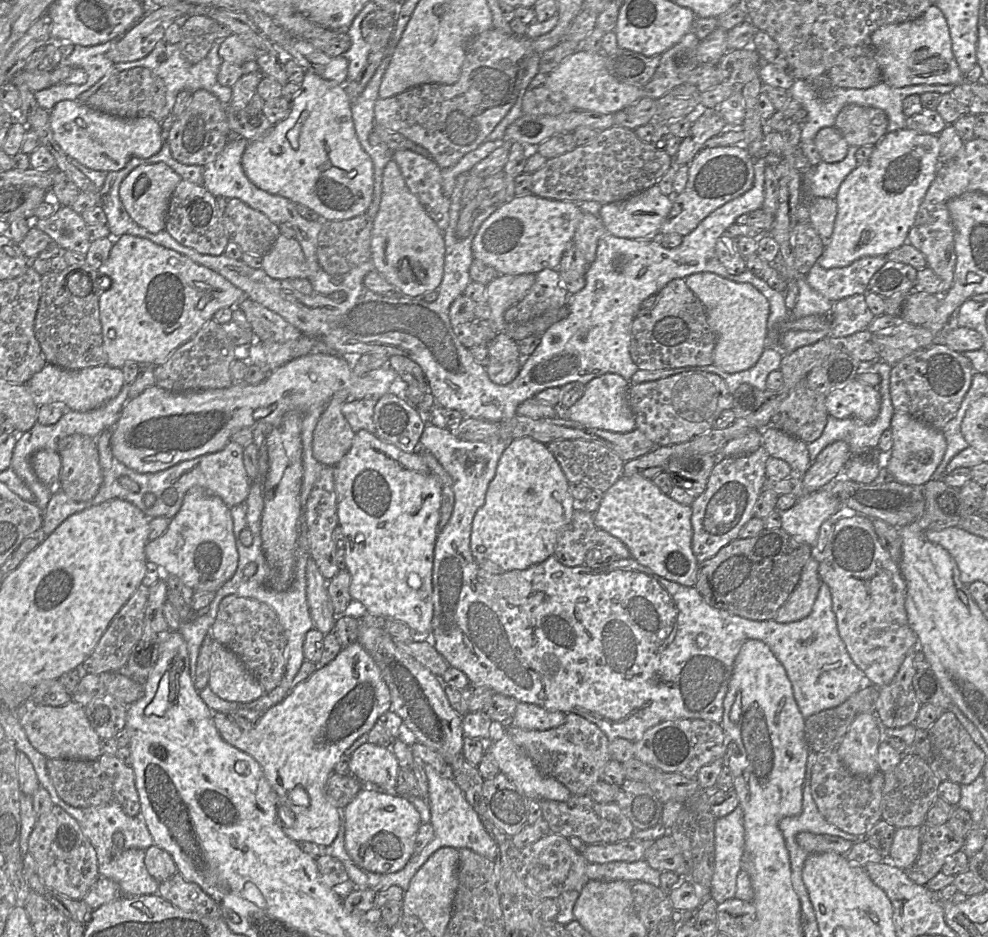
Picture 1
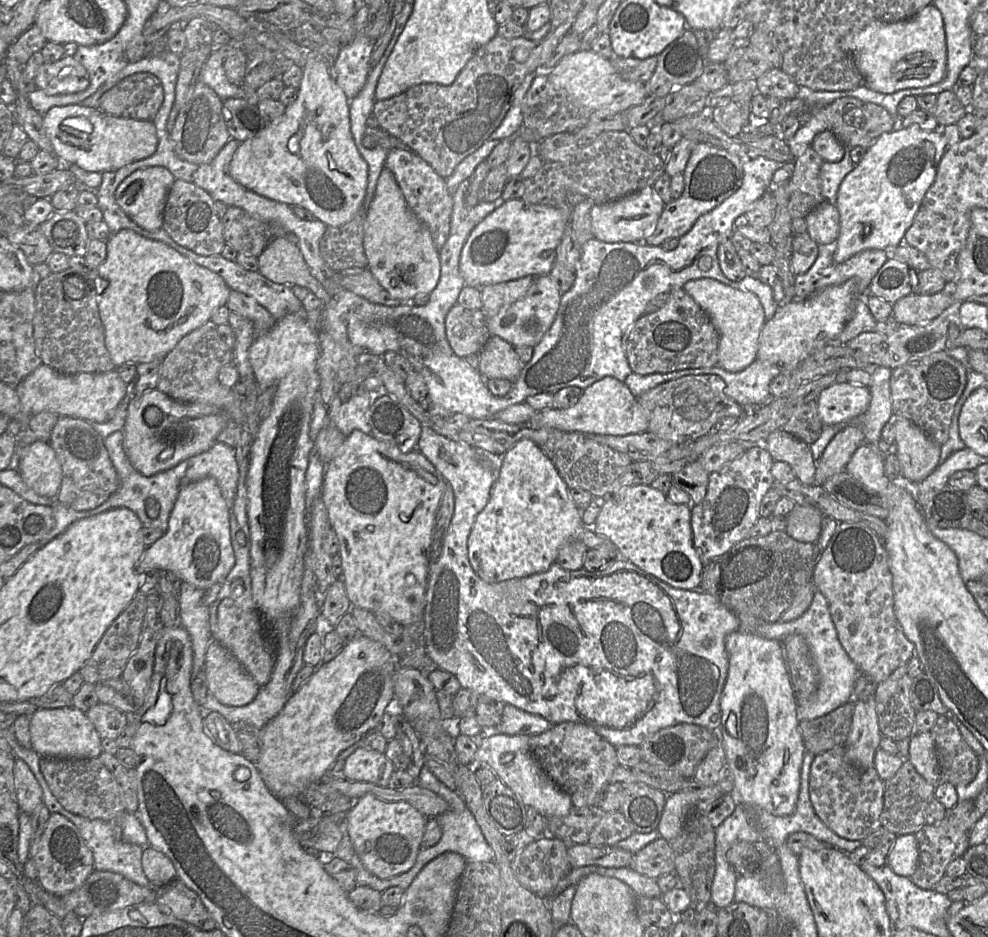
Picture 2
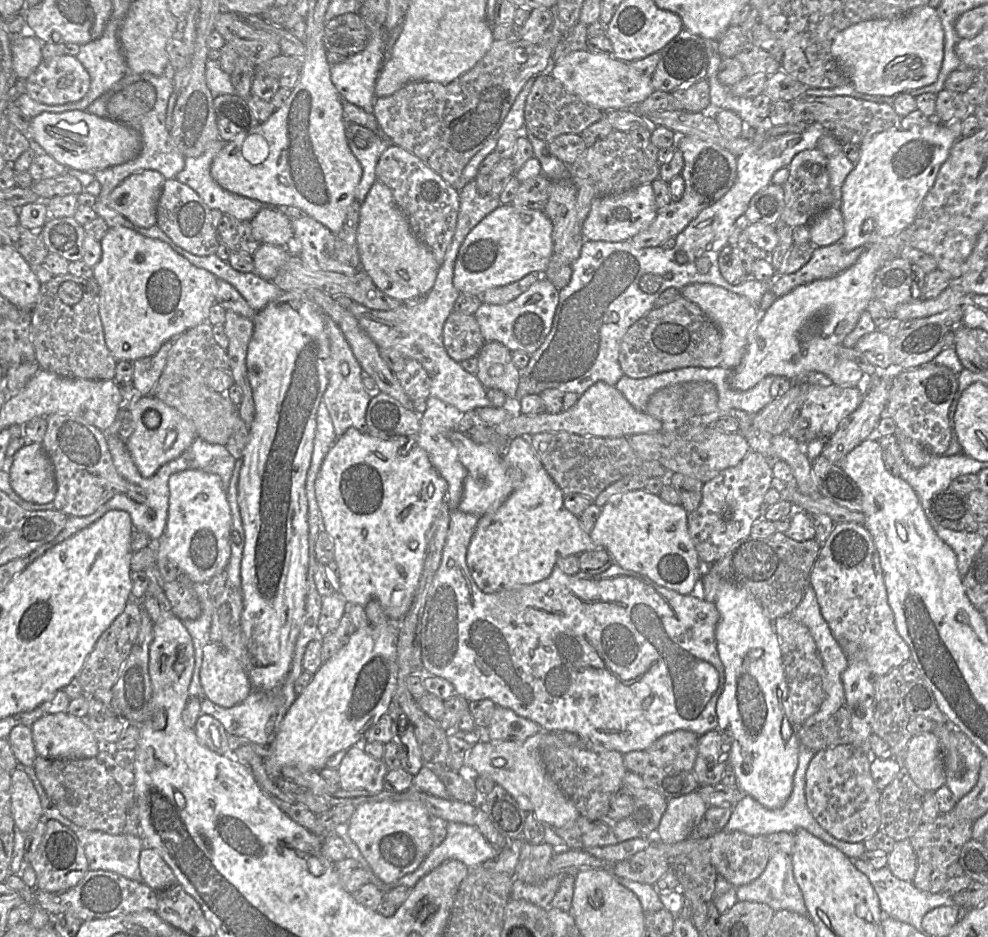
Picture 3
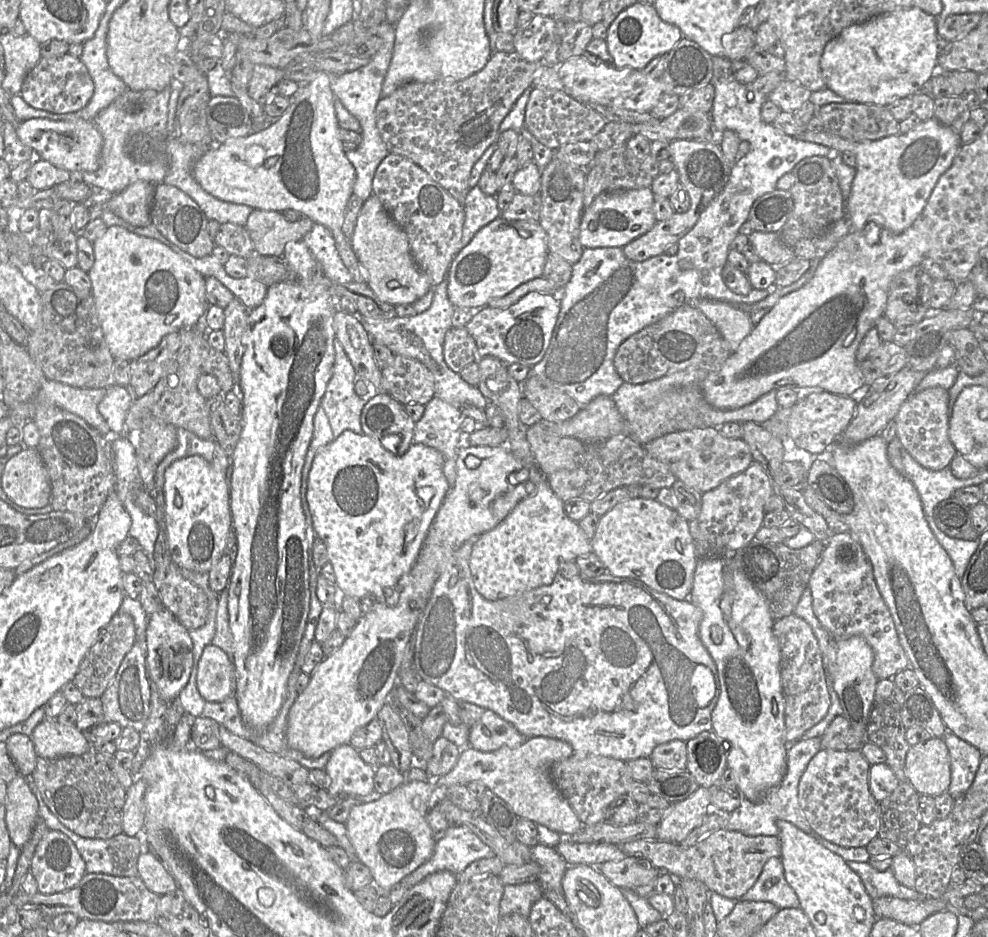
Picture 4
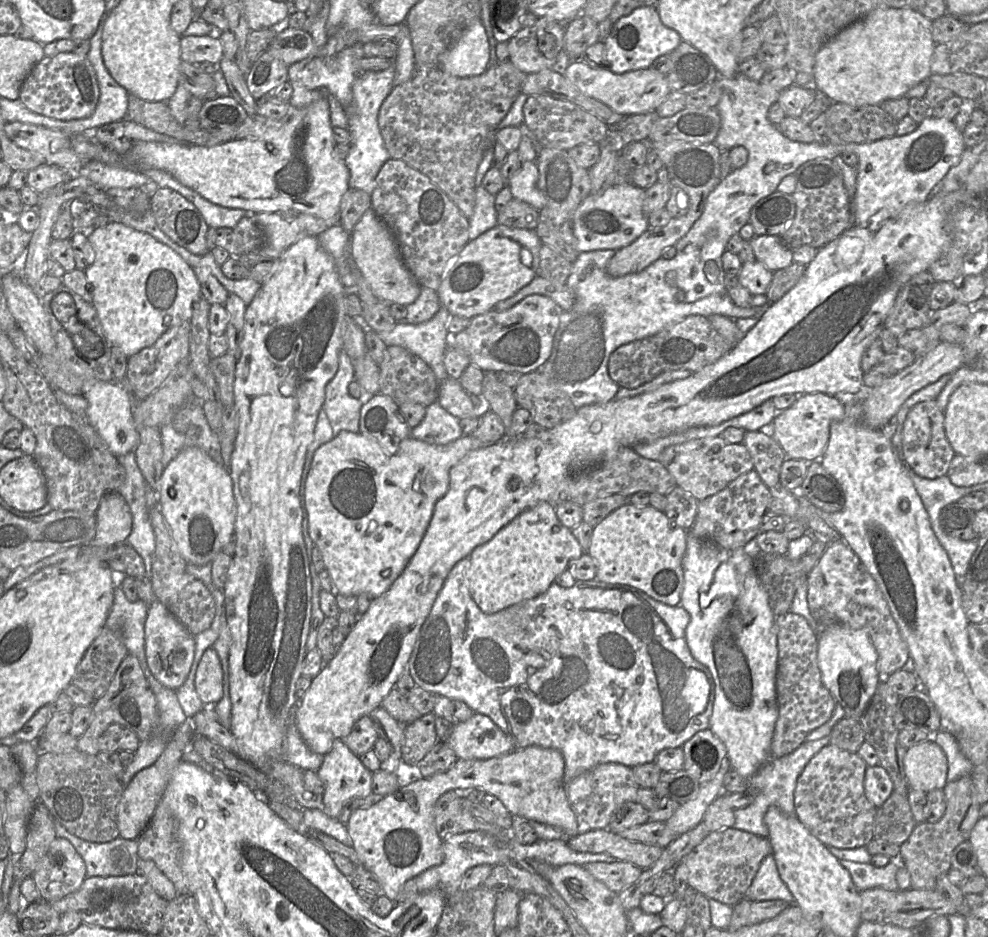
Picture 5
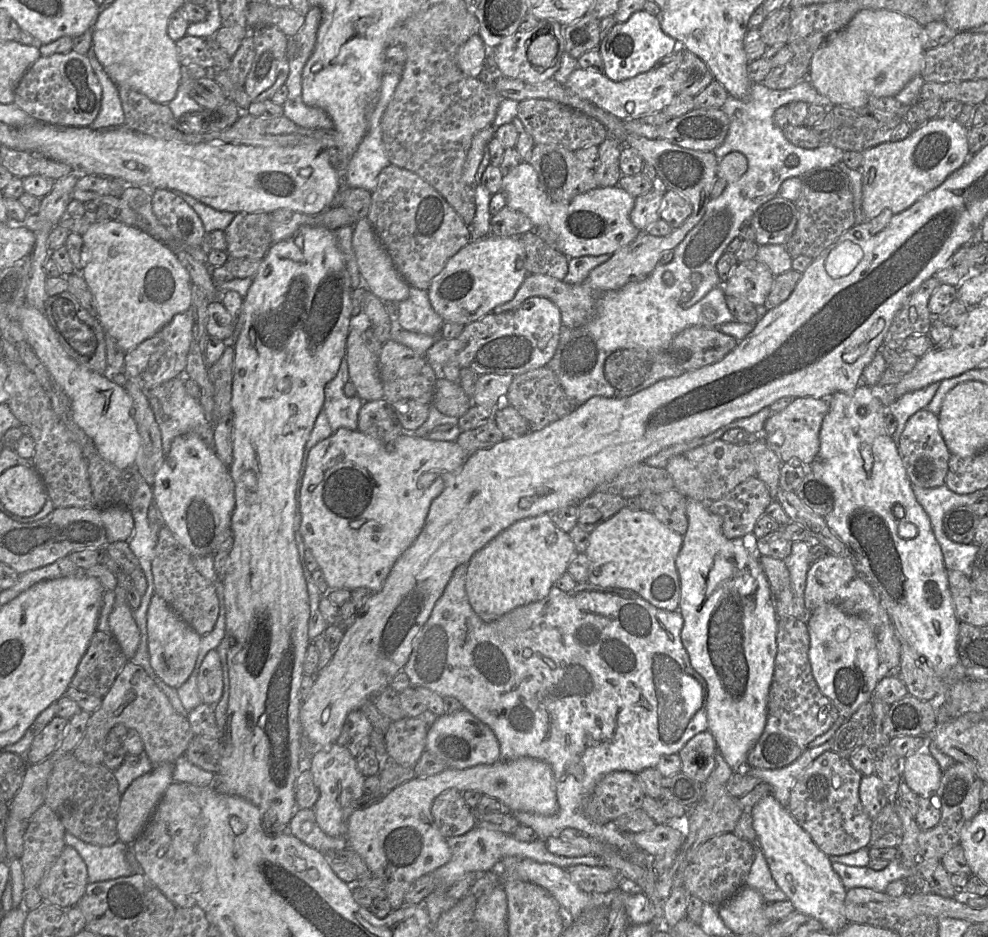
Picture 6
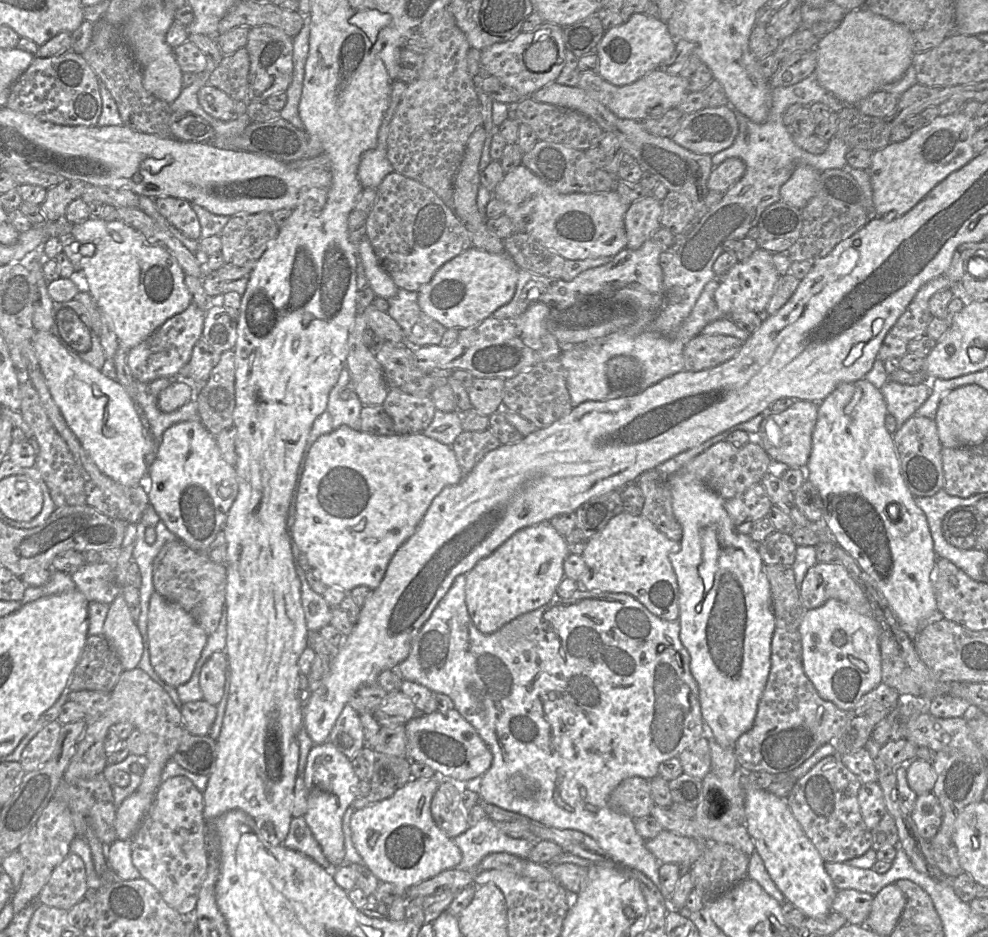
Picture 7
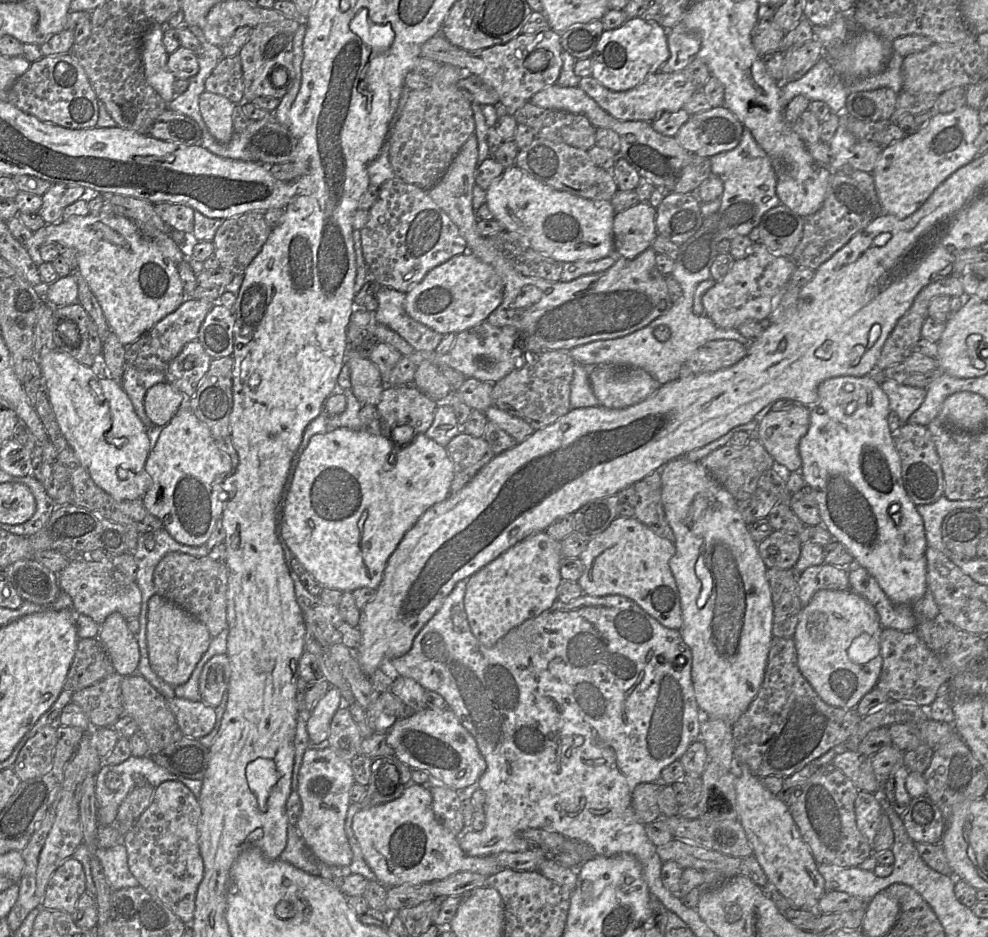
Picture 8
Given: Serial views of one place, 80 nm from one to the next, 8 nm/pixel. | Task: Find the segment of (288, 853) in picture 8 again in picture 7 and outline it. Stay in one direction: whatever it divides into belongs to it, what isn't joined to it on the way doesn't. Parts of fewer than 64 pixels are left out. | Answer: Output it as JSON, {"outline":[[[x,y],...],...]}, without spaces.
{"outline":[[[304,817],[292,818],[288,835],[283,844],[288,849],[313,859],[324,869],[332,869]]]}

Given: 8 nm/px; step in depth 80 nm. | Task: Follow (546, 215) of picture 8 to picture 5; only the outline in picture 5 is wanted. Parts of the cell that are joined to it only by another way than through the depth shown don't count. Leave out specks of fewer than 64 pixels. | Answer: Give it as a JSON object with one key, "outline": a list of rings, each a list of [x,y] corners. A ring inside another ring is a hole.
{"outline":[[[535,161],[521,164],[520,169],[509,178],[509,186],[513,198],[524,201],[540,211],[546,204],[546,198],[538,187],[539,171]],[[633,184],[614,185],[598,194],[589,194],[573,214],[573,234],[579,253],[612,249],[619,250],[631,244],[649,227],[643,213],[645,189]]]}

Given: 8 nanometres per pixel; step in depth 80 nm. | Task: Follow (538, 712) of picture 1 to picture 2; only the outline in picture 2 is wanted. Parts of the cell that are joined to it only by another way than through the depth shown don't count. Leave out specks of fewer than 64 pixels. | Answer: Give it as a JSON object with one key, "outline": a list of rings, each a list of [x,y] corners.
{"outline":[[[506,704],[499,724],[499,734],[509,736],[540,735],[553,726],[551,722],[540,715]]]}

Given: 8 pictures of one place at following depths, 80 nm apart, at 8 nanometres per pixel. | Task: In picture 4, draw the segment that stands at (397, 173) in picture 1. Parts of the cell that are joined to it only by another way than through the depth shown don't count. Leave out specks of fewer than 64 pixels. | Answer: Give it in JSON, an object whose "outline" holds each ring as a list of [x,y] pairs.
{"outline":[[[375,194],[363,203],[351,244],[362,269],[367,273],[368,285],[381,301],[394,306],[412,304],[432,288],[429,276],[412,257],[406,233],[391,218]]]}

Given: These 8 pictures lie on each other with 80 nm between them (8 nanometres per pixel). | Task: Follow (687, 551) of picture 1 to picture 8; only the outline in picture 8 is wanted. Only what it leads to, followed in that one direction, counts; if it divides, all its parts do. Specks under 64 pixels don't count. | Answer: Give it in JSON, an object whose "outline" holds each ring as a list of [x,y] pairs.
{"outline":[[[617,517],[607,529],[589,540],[579,556],[584,571],[577,583],[585,595],[625,597],[663,626],[681,630],[680,596],[669,567],[675,551],[673,542],[656,535],[635,517]]]}

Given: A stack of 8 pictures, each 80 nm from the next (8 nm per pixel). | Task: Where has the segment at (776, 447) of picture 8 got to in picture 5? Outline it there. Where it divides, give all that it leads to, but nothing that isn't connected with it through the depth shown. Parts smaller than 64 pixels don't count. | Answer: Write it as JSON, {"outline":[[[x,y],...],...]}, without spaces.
{"outline":[[[820,392],[799,395],[796,402],[784,411],[776,414],[769,427],[769,433],[780,444],[787,458],[796,460],[819,461],[828,444],[830,426],[833,422],[841,421],[845,416],[845,406],[842,401],[833,396]]]}

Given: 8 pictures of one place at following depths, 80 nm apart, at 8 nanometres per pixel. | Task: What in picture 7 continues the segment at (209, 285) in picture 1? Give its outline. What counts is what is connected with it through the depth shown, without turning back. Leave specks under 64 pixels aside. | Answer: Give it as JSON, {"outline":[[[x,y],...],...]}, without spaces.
{"outline":[[[89,218],[74,224],[71,235],[80,244],[95,245],[92,256],[81,258],[77,278],[111,320],[120,347],[134,348],[192,303],[184,280],[186,274],[177,260],[165,249],[149,244],[133,227],[119,220]]]}

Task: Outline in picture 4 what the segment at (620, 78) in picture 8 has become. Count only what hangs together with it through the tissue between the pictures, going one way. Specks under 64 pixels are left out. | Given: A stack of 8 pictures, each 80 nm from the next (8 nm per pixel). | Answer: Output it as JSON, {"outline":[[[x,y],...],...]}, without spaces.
{"outline":[[[638,1],[623,10],[610,24],[605,41],[616,68],[643,70],[653,58],[667,54],[682,37],[681,30],[663,21],[653,5]]]}

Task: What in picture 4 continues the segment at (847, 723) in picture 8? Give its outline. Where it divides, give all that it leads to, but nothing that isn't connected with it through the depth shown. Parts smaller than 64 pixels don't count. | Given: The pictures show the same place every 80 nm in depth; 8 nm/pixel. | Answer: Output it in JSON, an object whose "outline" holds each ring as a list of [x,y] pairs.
{"outline":[[[795,613],[773,622],[779,654],[783,696],[785,701],[785,741],[788,745],[800,740],[805,732],[818,724],[830,707],[829,678],[818,641],[811,626]]]}

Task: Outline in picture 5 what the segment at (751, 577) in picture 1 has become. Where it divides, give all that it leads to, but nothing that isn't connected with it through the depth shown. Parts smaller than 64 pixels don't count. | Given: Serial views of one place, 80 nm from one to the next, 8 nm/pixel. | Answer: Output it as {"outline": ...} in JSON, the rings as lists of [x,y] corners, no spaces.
{"outline":[[[816,540],[798,559],[759,551],[752,557],[753,570],[768,595],[775,616],[790,611],[797,581],[807,575],[824,554],[828,544]]]}

